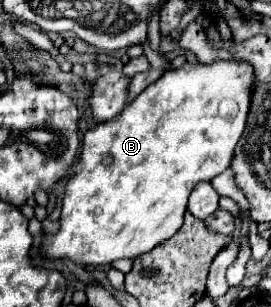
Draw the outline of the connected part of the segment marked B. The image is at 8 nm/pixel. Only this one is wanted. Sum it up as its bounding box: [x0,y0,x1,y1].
[43,60,255,268]

